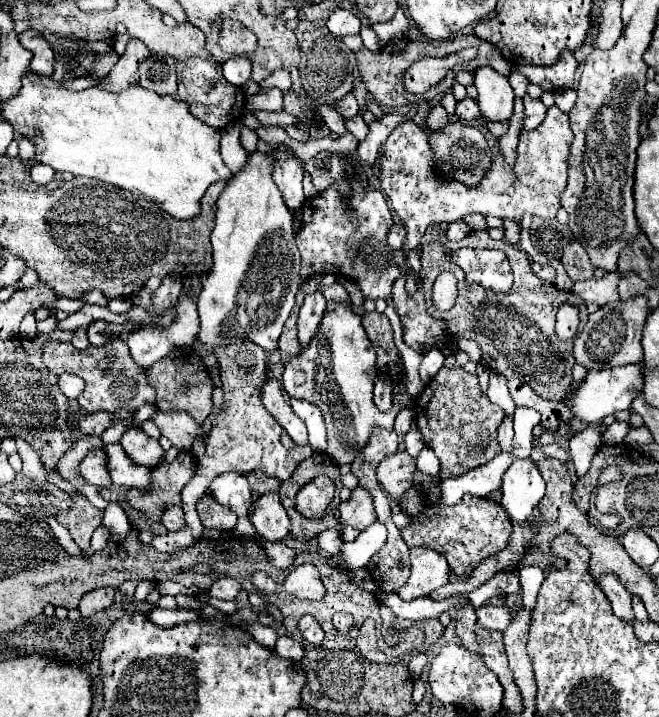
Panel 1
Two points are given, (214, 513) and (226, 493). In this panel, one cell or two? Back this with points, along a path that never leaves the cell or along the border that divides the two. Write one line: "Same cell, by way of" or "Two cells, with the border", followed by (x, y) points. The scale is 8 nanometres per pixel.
Two cells, with the border (206, 495), (216, 499), (216, 502), (231, 508), (238, 515), (240, 519), (239, 526), (235, 527), (232, 533)

